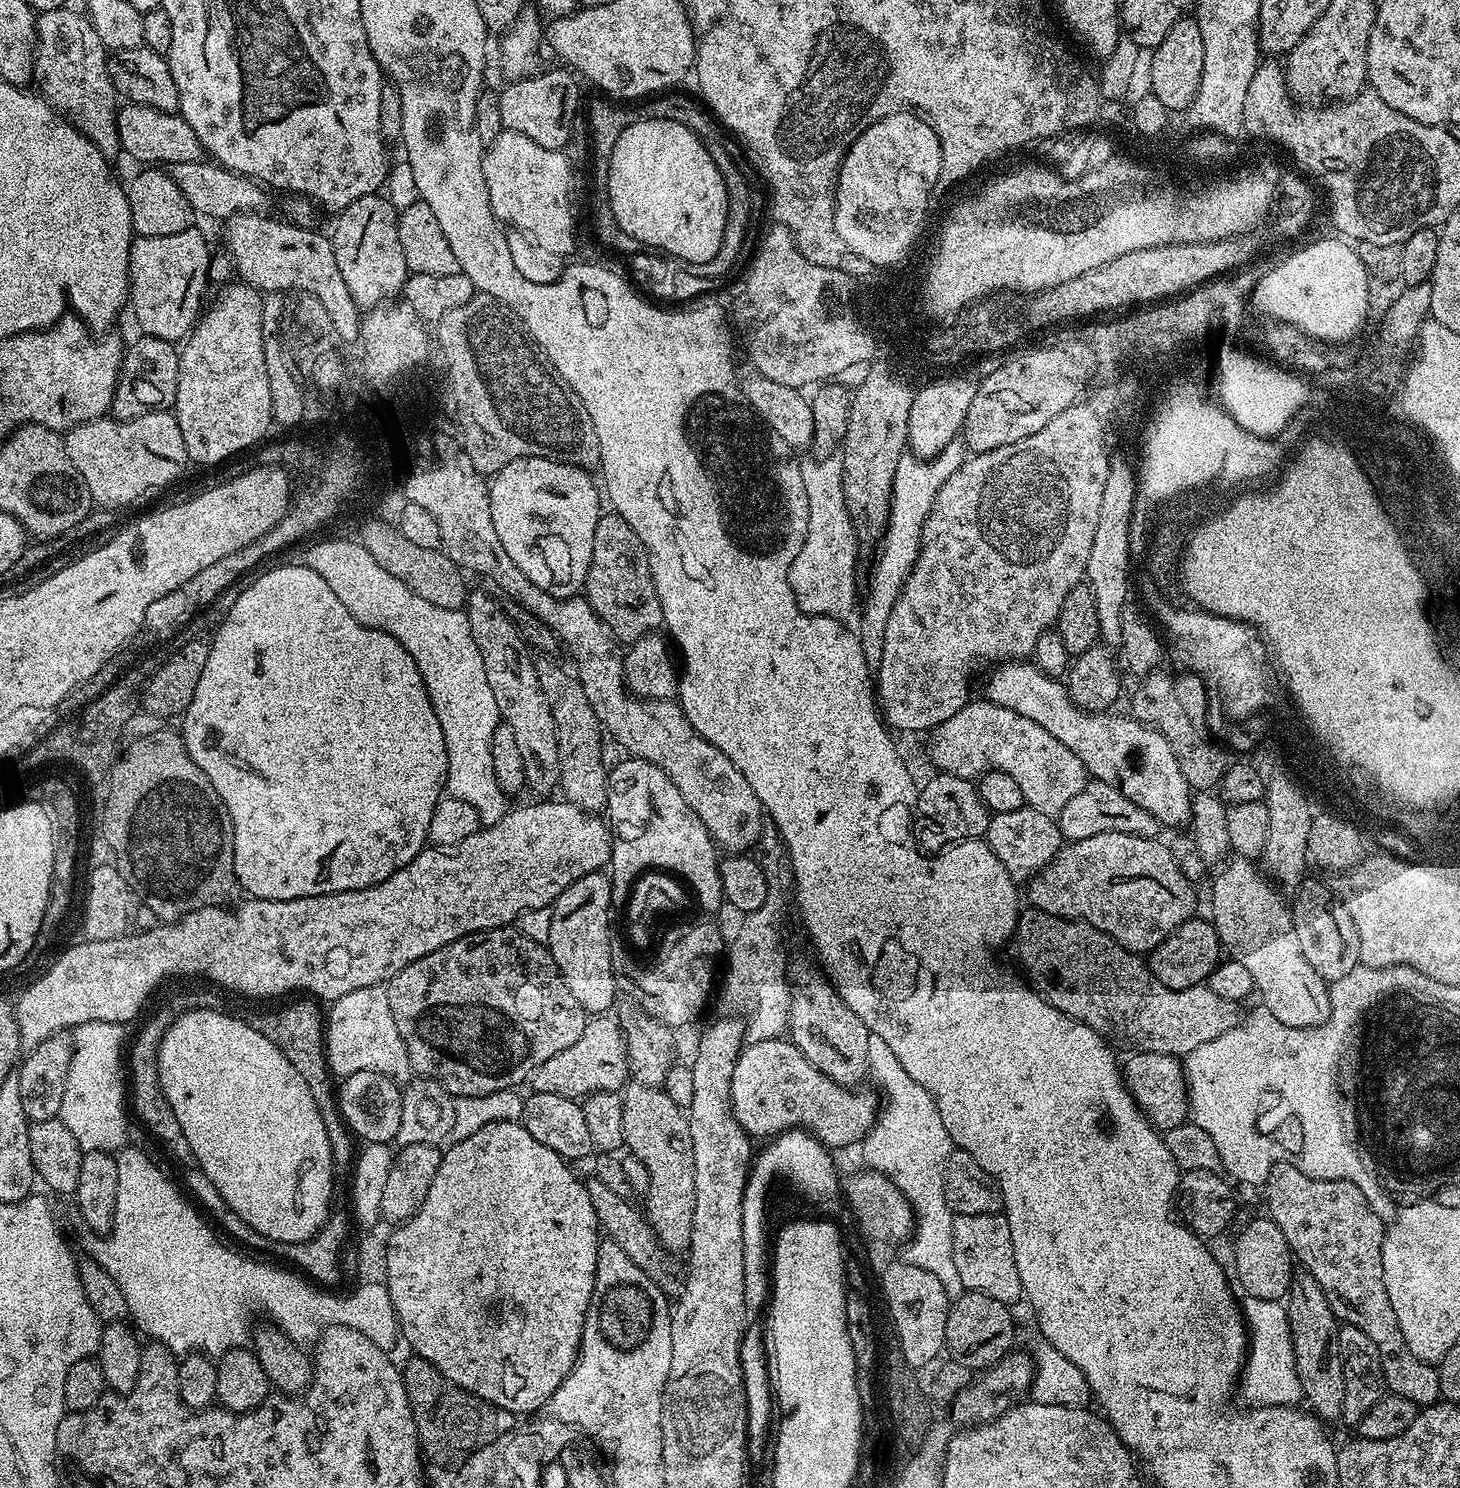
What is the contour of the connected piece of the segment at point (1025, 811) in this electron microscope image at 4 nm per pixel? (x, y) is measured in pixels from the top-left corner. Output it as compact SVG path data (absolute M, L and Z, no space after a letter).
M1030 807L1010 810L1010 814L995 814L989 819L986 839L990 850L1002 862L1002 866L1017 882L1027 882L1047 868L1049 862L1060 853L1062 837L1055 819Z

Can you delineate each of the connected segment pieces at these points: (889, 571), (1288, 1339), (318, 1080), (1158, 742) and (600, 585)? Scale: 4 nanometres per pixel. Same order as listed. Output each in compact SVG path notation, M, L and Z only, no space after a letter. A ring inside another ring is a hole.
M945 450L935 453L932 460L927 464L927 459L913 458L906 454L901 458L900 465L894 476L894 486L892 487L892 509L888 515L888 529L884 532L884 539L879 541L880 557L876 560L876 565L872 568L872 577L868 580L868 601L863 601L864 617L860 620L858 635L860 644L866 654L866 662L869 668L879 669L882 662L882 642L884 641L884 627L894 610L896 600L900 597L900 592L904 588L904 583L908 580L908 575L912 573L912 563L918 558L920 553L920 536L924 532L924 523L934 506L934 498L938 490L958 470L964 463L966 456L963 451L952 452Z
M1244 1296L1241 1303L1245 1323L1249 1326L1249 1357L1241 1373L1240 1395L1249 1405L1293 1407L1303 1399L1301 1380L1297 1374L1292 1332L1287 1307L1278 1300Z
M296 998L293 1004L285 1008L260 1008L257 1012L247 1013L246 1019L258 1034L266 1034L286 1058L290 1058L290 1066L306 1078L306 1086L310 1086L310 1094L314 1094L314 1102L318 1102L318 1110L322 1114L322 1122L326 1122L326 1134L330 1138L330 1154L332 1166L337 1177L349 1175L354 1164L354 1137L348 1125L340 1116L337 1093L334 1091L334 1077L328 1066L326 1055L326 1016L321 1005L312 998Z
M1004 662L993 667L988 676L988 685L985 686L983 695L989 704L998 704L1002 708L1014 710L1014 714L1022 714L1022 718L1030 718L1046 730L1046 734L1054 734L1066 750L1074 750L1084 764L1085 773L1102 783L1108 783L1115 790L1120 791L1151 814L1162 826L1168 824L1176 828L1179 824L1187 825L1192 818L1192 797L1186 779L1179 770L1178 759L1174 756L1170 742L1163 737L1154 727L1148 727L1141 721L1133 719L1131 715L1115 716L1115 711L1089 712L1080 707L1075 700L1068 696L1067 687L1057 677L1045 676L1041 668L1032 662Z
M615 514L601 515L598 526L594 530L594 554L590 558L588 577L584 579L583 595L602 618L602 622L612 635L621 642L633 642L642 639L648 633L655 633L664 623L662 606L658 602L658 594L654 590L654 582L648 565L648 555L634 530L630 530L630 522Z

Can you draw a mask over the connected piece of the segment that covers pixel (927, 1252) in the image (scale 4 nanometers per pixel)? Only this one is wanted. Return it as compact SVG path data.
M870 1035L866 1058L871 1079L876 1079L875 1087L881 1093L884 1091L885 1096L882 1096L882 1111L876 1117L875 1126L862 1141L864 1160L868 1163L865 1165L890 1177L898 1190L902 1190L904 1197L912 1203L916 1227L906 1244L908 1261L914 1266L922 1266L922 1270L930 1270L938 1282L942 1282L949 1297L955 1298L965 1289L958 1278L958 1266L954 1266L954 1213L948 1205L944 1189L944 1163L953 1150L952 1139L946 1126L942 1126L942 1114L938 1114L934 1098L924 1087L918 1086L910 1074L906 1074L894 1050L890 1050L882 1038Z

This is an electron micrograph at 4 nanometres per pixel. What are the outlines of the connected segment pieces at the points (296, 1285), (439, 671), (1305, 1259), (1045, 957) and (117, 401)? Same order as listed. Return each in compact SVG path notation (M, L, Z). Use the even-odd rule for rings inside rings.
M125 1146L115 1153L115 1157L118 1166L118 1190L114 1222L111 1232L101 1239L104 1241L101 1242L94 1260L116 1279L116 1285L122 1290L128 1307L127 1315L133 1316L140 1323L141 1330L155 1343L166 1345L173 1354L207 1354L209 1357L219 1358L231 1348L249 1343L248 1311L251 1308L261 1308L268 1315L265 1317L274 1322L297 1346L311 1345L329 1322L342 1322L347 1328L364 1324L364 1316L360 1314L364 1308L364 1300L356 1300L356 1308L348 1308L347 1294L325 1296L322 1292L315 1292L316 1288L295 1271L287 1272L286 1269L275 1268L272 1264L247 1260L234 1249L227 1248L216 1237L217 1229L211 1224L212 1229L196 1213L197 1205L180 1188L181 1193L168 1181L167 1174L142 1149Z
M353 540L309 543L308 553L302 556L303 563L338 594L338 602L342 602L358 622L368 628L380 628L406 646L410 658L414 658L414 666L418 666L422 674L424 688L446 738L447 795L474 806L481 825L498 822L510 808L504 791L498 786L490 758L490 738L502 721L490 682L486 682L482 654L478 654L478 646L474 646L467 611L446 610L434 606L434 602L426 602L426 598L414 594L414 590L394 578L394 574L382 570L363 543Z
M1277 1163L1272 1173L1268 1175L1266 1183L1263 1185L1262 1191L1268 1199L1267 1215L1278 1226L1278 1230L1282 1230L1282 1238L1286 1238L1286 1242L1292 1247L1292 1255L1297 1261L1302 1263L1303 1271L1309 1272L1314 1278L1314 1282L1318 1282L1318 1286L1322 1286L1322 1290L1326 1294L1326 1298L1330 1302L1332 1312L1336 1316L1337 1321L1344 1324L1353 1324L1356 1328L1362 1330L1362 1334L1366 1334L1366 1338L1370 1338L1370 1342L1374 1342L1374 1346L1378 1350L1378 1358L1382 1366L1382 1374L1384 1375L1384 1387L1393 1396L1401 1396L1402 1398L1410 1398L1410 1402L1414 1402L1418 1406L1427 1406L1435 1404L1441 1399L1439 1392L1437 1365L1422 1362L1422 1358L1418 1358L1418 1354L1414 1354L1410 1350L1410 1346L1406 1346L1406 1338L1402 1338L1402 1326L1398 1326L1398 1314L1394 1314L1394 1306L1390 1306L1390 1297L1386 1295L1386 1282L1382 1274L1382 1242L1386 1231L1385 1217L1379 1216L1377 1212L1368 1205L1366 1194L1362 1194L1362 1190L1358 1190L1358 1186L1354 1186L1354 1182L1349 1180L1312 1180L1302 1168L1295 1168L1293 1164Z
M1031 906L1025 907L1016 920L1011 948L1017 962L1028 975L1027 983L1046 1002L1050 1002L1050 1006L1062 1010L1071 1020L1090 1026L1090 1030L1113 1045L1125 1044L1133 1053L1153 1052L1183 1058L1198 1050L1198 1046L1206 1046L1206 1042L1222 1038L1226 1030L1237 1028L1242 1019L1239 1003L1222 998L1204 984L1186 990L1170 990L1170 986L1162 986L1162 982L1154 978L1147 963L1137 953L1122 947L1102 930L1081 920L1066 920L1062 916L1046 914Z
M137 335L132 345L125 347L120 361L120 377L114 390L110 409L117 420L133 420L153 410L168 410L176 403L180 354L171 340Z

